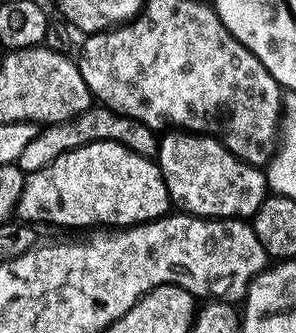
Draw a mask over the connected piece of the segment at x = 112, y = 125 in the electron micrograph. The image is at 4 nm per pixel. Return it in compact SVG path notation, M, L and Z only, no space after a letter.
M92 106L80 116L74 116L71 120L40 127L39 133L33 138L33 142L26 144L25 150L21 150L21 158L17 163L23 173L30 174L49 166L54 160L61 158L61 154L72 152L81 146L102 140L112 140L137 154L151 158L159 151L160 137L157 135L156 129L151 128L145 122L129 118L111 108Z

